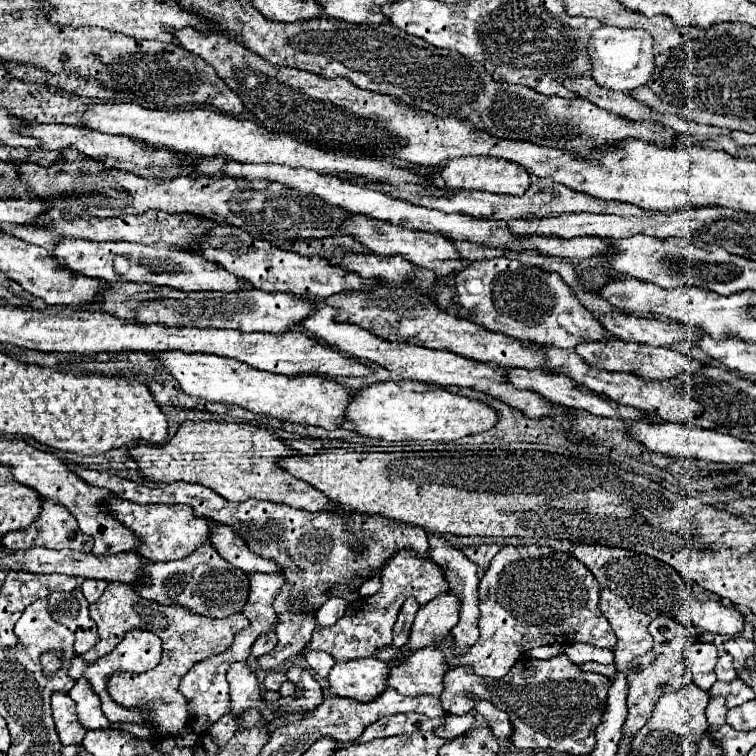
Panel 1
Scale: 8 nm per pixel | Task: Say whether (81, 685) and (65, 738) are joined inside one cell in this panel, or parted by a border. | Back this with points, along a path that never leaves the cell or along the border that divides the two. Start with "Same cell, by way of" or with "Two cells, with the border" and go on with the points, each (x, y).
Two cells, with the border (69, 694), (70, 698), (76, 703), (79, 721), (87, 729)

